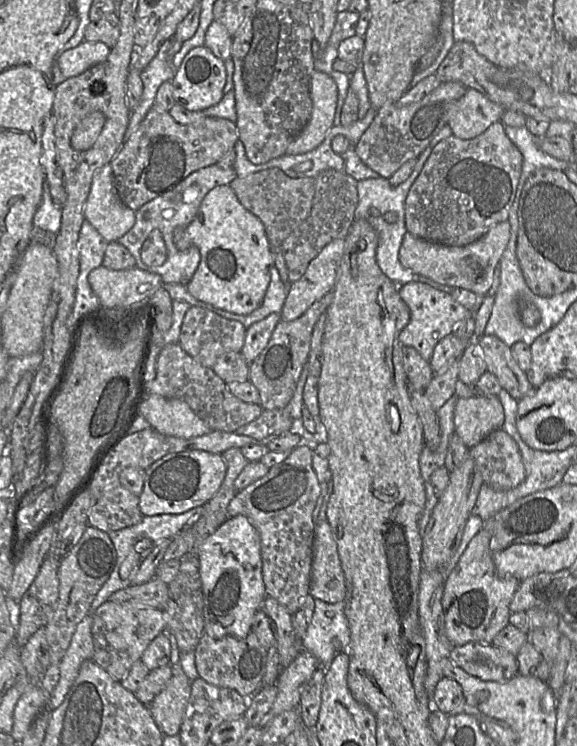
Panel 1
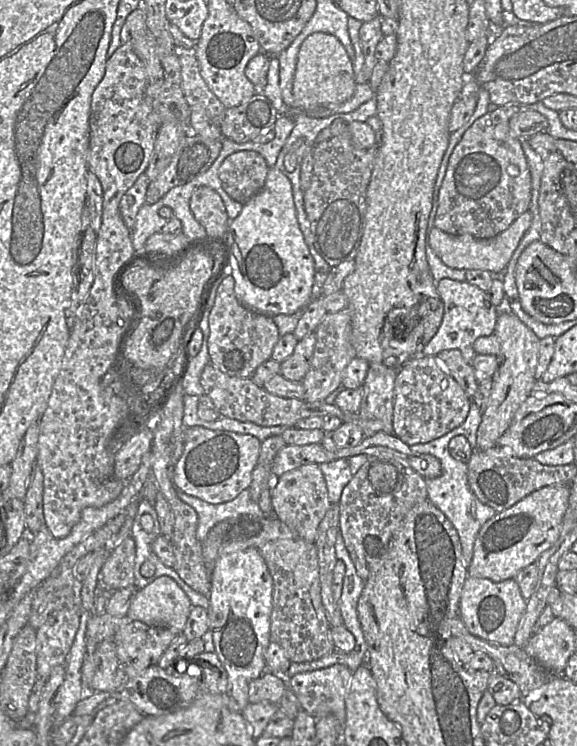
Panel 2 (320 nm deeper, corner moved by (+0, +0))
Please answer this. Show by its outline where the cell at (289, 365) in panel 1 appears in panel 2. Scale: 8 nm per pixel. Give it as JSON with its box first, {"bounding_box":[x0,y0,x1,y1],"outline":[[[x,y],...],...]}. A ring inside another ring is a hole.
{"bounding_box":[280,333,316,382],"outline":[[[310,333],[299,340],[292,355],[280,363],[280,375],[301,382],[307,374],[316,344],[316,334]]]}

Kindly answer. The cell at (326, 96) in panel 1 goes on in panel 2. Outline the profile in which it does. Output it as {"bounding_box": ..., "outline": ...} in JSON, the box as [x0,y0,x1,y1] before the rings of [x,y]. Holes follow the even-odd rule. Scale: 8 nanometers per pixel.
{"bounding_box":[292,33,355,111],"outline":[[[314,33],[308,36],[300,46],[292,83],[292,110],[312,111],[329,104],[341,104],[349,100],[355,91],[353,62],[342,43],[333,35]]]}

